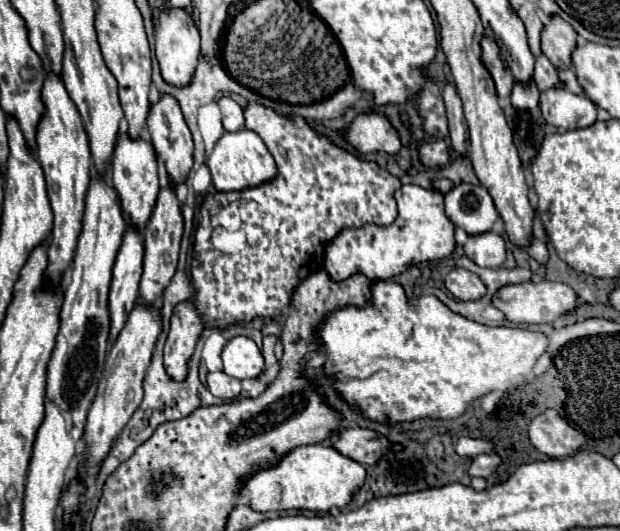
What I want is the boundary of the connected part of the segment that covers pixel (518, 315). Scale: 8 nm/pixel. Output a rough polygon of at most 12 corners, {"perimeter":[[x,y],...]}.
{"perimeter":[[567,284],[503,286],[493,306],[515,324],[553,324],[579,306]]}

